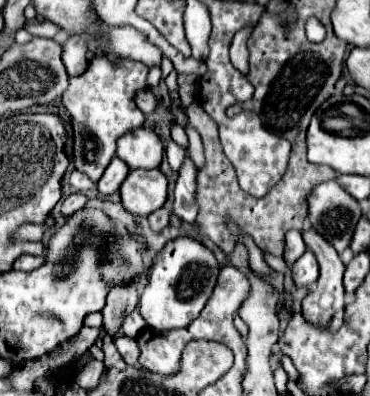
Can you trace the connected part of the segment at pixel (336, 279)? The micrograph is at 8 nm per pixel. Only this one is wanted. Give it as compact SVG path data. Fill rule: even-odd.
M314 229L304 233L306 247L314 251L318 265L320 265L320 277L318 287L310 291L302 301L302 315L306 321L314 325L328 325L332 315L338 309L344 309L344 285L342 275L346 265L340 261L336 249Z

